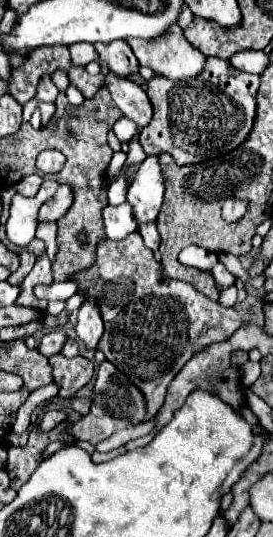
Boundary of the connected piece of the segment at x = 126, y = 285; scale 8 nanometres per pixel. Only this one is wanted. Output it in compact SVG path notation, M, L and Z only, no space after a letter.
M137 231L123 241L101 239L95 255L97 261L89 269L73 273L69 281L77 283L77 293L83 297L87 295L87 299L93 299L99 305L105 333L97 349L101 349L107 361L129 375L129 379L145 391L145 399L149 403L147 419L151 419L161 409L169 383L191 355L209 343L231 337L241 323L251 321L253 309L239 311L235 307L225 307L199 293L187 281L167 279L163 275L163 265L155 261L153 251L143 245Z

